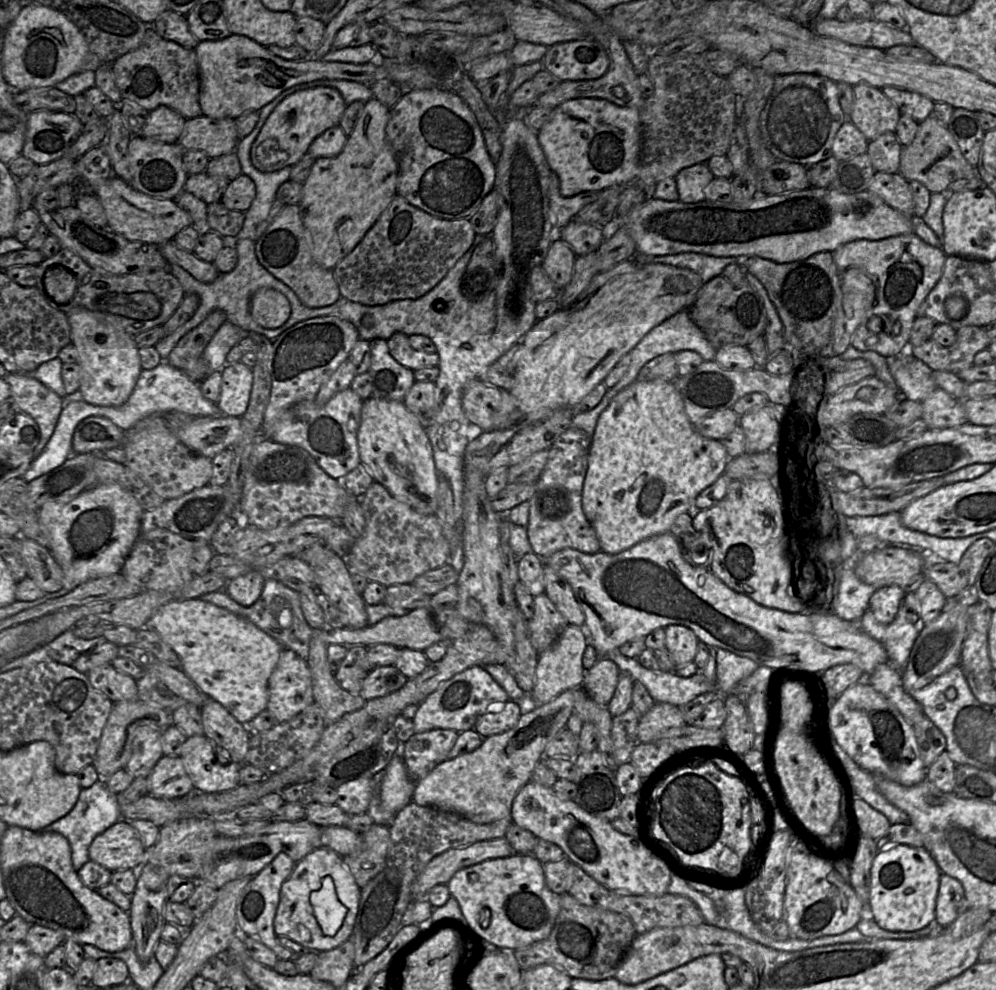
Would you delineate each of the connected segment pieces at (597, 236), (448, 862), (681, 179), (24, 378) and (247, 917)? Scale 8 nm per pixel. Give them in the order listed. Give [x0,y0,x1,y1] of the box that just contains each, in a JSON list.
[[560,219,606,256],[411,837,516,901],[674,163,714,203],[3,373,65,458],[236,853,301,960]]

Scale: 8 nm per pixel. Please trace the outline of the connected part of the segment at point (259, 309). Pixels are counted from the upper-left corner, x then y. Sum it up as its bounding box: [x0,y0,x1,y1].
[249,288,291,329]

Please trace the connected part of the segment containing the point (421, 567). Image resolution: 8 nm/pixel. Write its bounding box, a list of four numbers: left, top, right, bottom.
[346,481,451,587]

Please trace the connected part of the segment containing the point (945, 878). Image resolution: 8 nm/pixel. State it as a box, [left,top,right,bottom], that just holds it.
[935,874,968,927]

